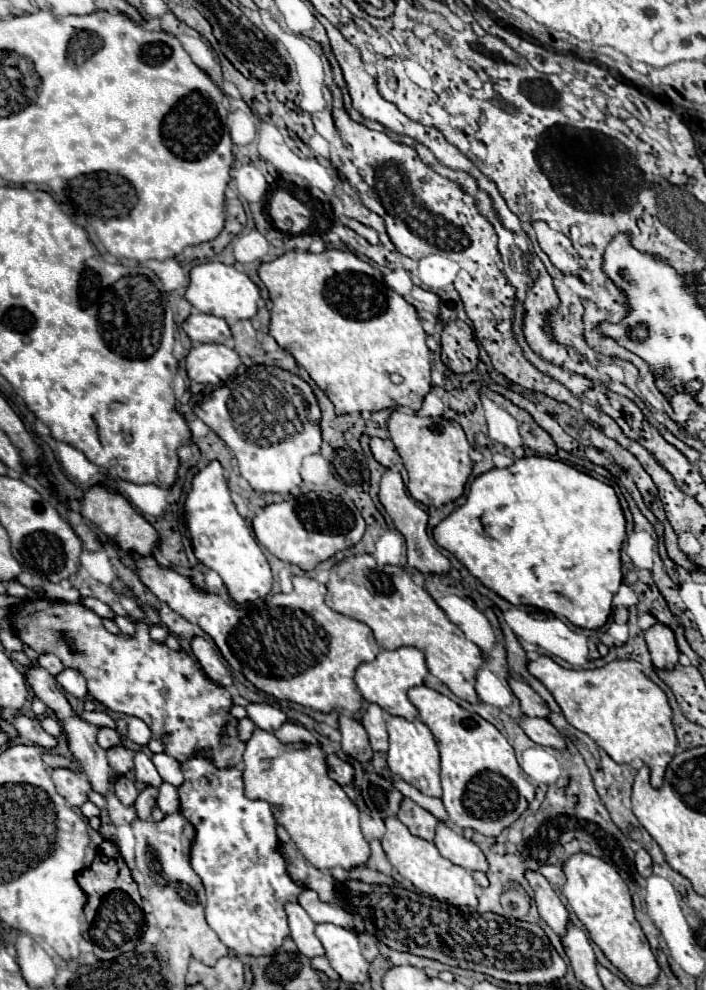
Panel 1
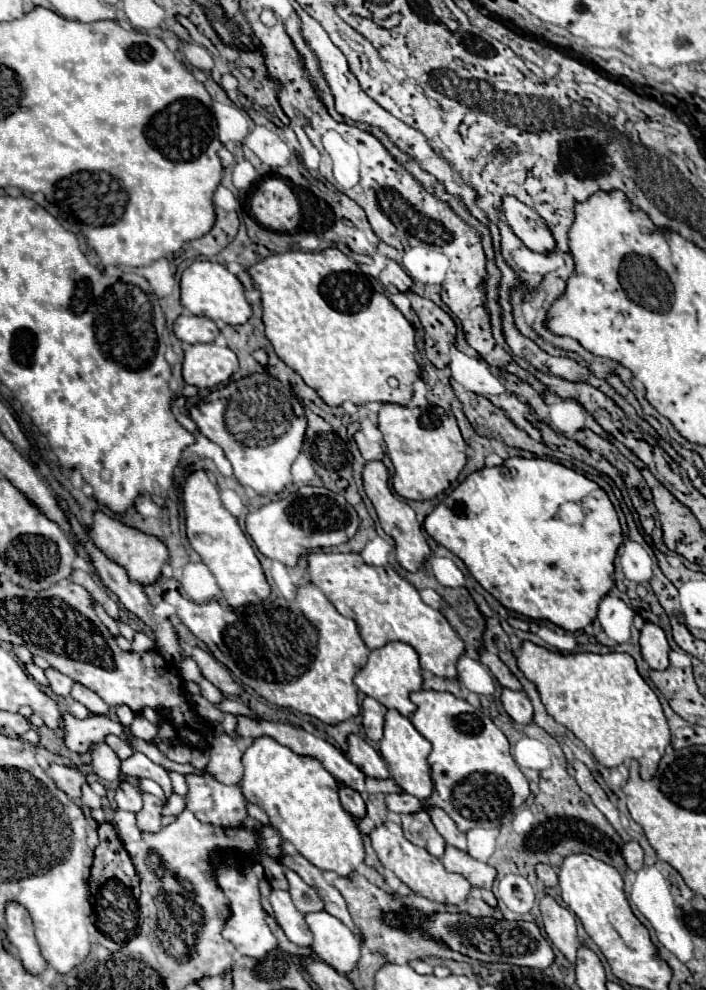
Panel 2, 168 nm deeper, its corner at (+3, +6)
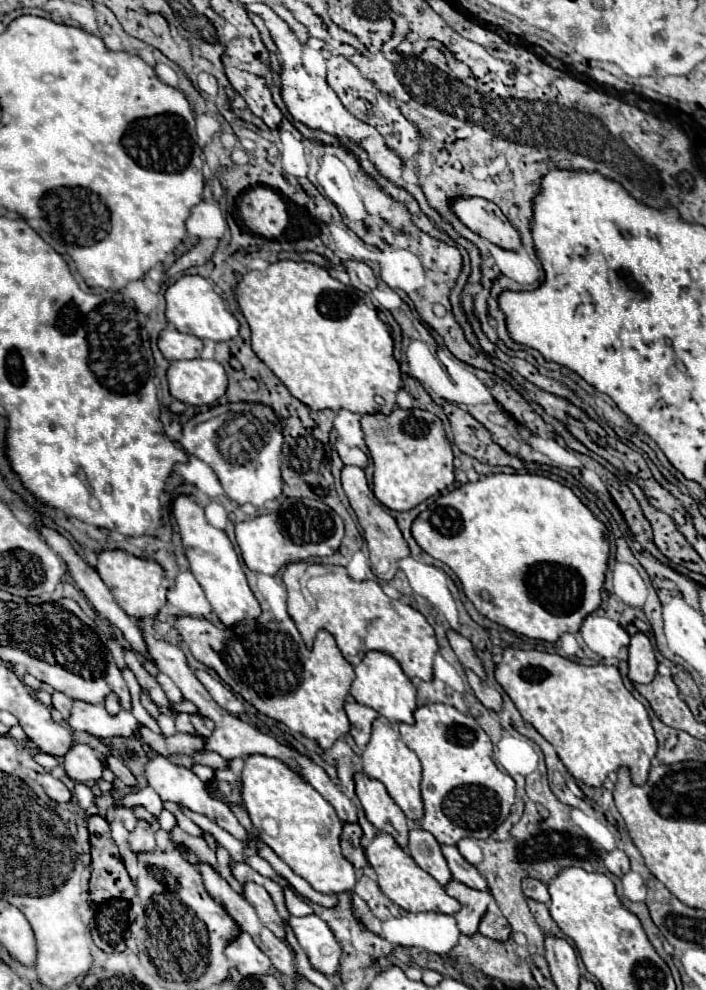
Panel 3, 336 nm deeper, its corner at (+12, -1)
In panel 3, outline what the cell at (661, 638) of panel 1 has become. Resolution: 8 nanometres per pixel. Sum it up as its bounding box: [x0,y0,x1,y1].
[629,632,657,684]

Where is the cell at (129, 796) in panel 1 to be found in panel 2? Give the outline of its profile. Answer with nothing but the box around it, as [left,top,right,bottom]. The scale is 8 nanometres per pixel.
[116,781,142,813]

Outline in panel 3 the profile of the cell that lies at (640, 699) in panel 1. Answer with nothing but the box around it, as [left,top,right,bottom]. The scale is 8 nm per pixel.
[495,648,657,786]

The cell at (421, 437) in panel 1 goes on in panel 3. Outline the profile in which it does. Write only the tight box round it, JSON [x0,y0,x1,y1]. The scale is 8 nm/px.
[361,406,455,510]

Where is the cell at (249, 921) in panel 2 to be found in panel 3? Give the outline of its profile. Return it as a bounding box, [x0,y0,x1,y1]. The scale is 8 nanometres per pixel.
[225,932,271,974]

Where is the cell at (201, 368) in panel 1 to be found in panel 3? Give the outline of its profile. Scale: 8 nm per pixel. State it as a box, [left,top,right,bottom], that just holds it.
[167,360,227,406]

